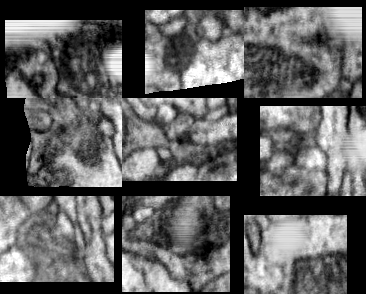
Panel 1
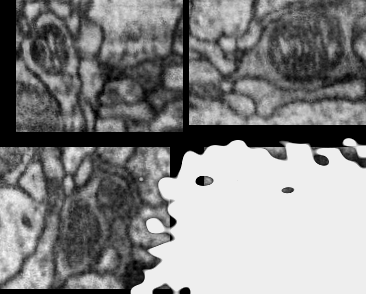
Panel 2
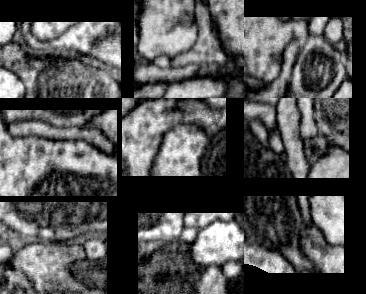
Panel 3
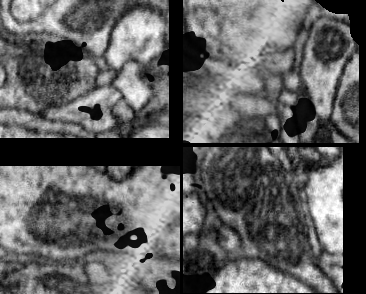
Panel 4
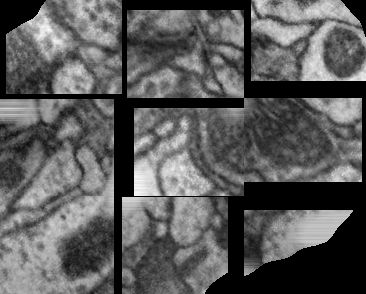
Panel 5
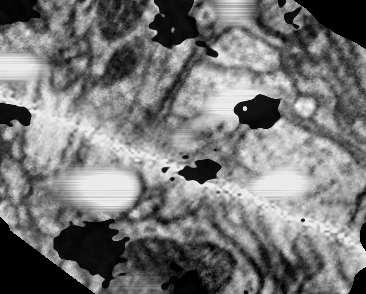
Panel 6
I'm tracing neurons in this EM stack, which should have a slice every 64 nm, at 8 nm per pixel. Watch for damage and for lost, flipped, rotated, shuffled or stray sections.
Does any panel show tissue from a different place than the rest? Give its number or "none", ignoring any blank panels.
none

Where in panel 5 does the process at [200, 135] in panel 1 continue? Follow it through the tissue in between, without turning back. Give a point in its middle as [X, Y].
[69, 127]

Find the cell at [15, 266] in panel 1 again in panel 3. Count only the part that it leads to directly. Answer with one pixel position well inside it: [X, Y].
[221, 242]

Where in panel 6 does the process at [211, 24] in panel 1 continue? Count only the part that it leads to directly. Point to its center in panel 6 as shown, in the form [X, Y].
[205, 15]

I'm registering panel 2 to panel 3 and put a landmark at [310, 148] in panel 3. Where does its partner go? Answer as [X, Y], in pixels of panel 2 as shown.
[37, 177]

